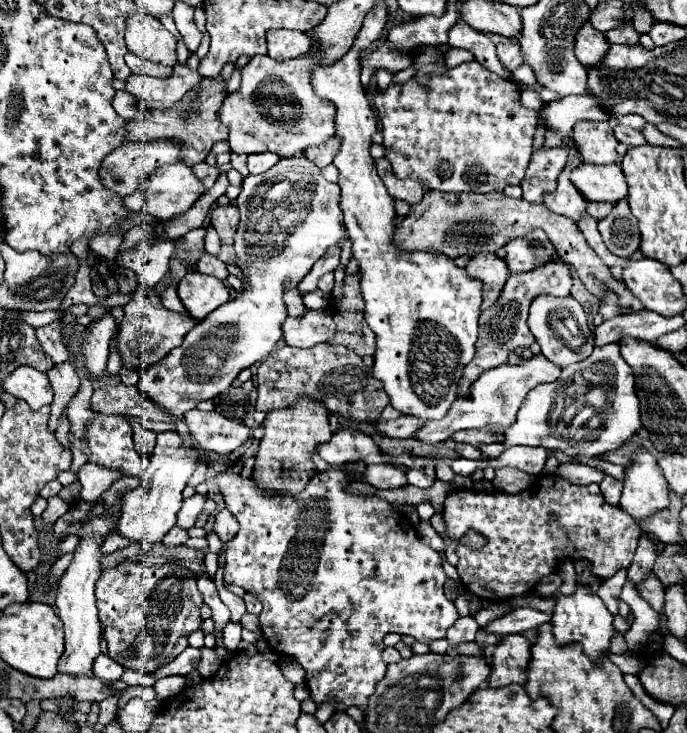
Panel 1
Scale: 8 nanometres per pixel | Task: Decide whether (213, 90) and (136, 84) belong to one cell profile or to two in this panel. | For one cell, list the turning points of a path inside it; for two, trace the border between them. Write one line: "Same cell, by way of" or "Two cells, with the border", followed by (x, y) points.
Two cells, with the border (140, 104), (144, 104), (149, 110), (171, 109), (176, 106), (176, 103), (184, 101), (187, 94), (196, 88)

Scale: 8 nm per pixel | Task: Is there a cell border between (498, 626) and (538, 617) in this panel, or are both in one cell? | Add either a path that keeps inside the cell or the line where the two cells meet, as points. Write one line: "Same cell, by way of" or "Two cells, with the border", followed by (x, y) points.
Same cell, by way of (507, 628)

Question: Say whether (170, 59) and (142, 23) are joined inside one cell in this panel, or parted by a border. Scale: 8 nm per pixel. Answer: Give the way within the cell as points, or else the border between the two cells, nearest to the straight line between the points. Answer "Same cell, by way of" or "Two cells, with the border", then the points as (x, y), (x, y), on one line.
Same cell, by way of (149, 43)

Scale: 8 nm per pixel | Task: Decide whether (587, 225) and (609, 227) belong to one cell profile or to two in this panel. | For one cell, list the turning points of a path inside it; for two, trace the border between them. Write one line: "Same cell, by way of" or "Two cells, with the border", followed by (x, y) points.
Two cells, with the border (597, 220), (597, 228), (600, 232), (602, 241), (606, 244), (606, 247), (612, 253), (614, 253), (614, 255), (617, 255), (618, 257), (630, 258)

